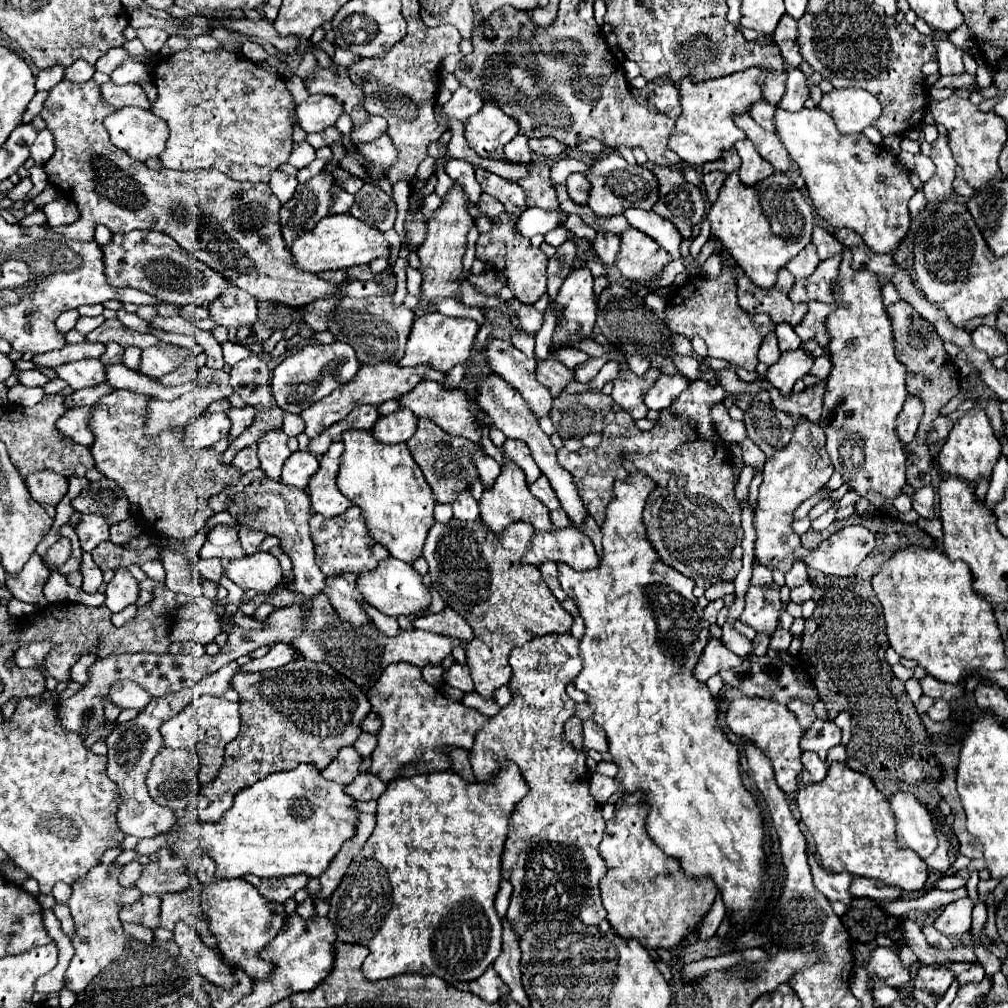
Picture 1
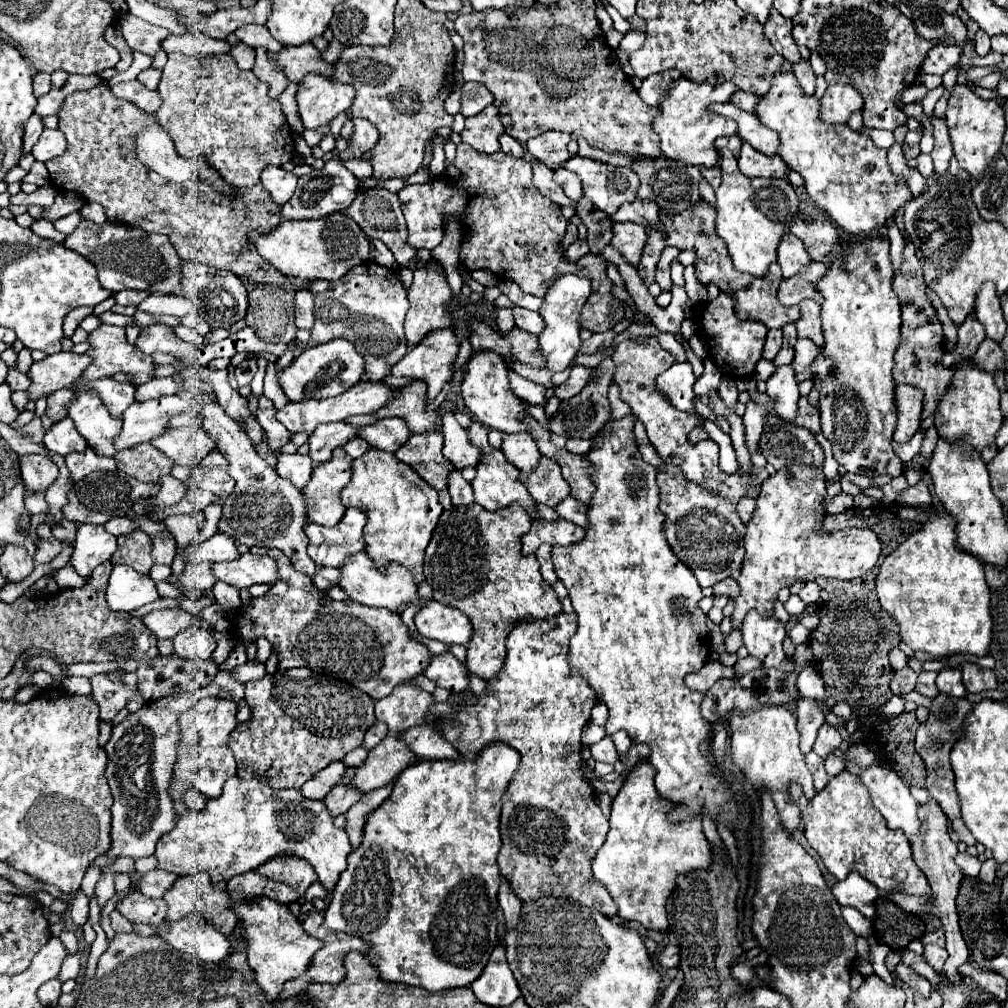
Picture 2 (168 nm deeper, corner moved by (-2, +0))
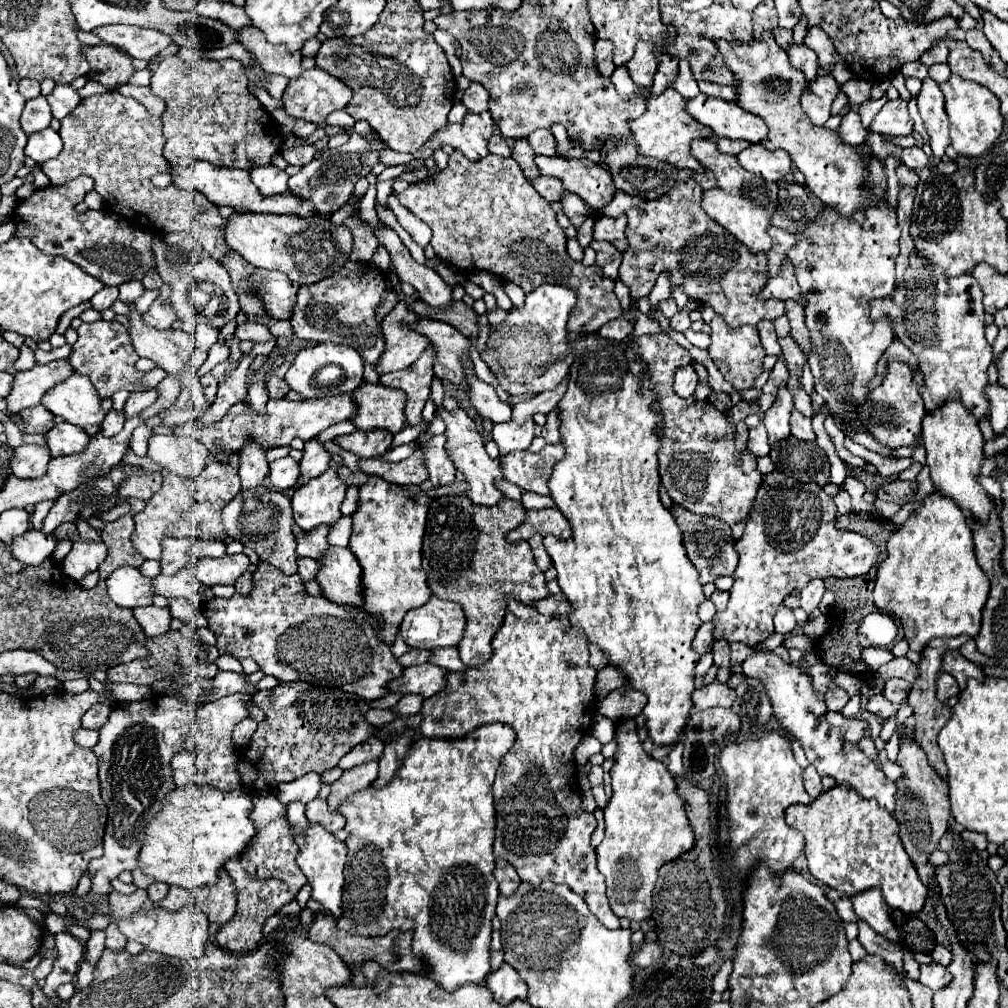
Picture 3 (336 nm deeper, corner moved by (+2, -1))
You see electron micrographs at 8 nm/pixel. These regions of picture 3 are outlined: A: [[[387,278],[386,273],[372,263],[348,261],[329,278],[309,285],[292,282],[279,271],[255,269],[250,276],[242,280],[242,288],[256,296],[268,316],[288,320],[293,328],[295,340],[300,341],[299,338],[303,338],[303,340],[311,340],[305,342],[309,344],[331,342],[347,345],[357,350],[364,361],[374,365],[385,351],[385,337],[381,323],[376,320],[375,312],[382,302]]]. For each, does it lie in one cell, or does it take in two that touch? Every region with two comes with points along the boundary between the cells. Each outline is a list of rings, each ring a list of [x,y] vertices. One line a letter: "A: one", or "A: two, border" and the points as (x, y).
A: two, border (300, 285), (290, 307), (288, 319)

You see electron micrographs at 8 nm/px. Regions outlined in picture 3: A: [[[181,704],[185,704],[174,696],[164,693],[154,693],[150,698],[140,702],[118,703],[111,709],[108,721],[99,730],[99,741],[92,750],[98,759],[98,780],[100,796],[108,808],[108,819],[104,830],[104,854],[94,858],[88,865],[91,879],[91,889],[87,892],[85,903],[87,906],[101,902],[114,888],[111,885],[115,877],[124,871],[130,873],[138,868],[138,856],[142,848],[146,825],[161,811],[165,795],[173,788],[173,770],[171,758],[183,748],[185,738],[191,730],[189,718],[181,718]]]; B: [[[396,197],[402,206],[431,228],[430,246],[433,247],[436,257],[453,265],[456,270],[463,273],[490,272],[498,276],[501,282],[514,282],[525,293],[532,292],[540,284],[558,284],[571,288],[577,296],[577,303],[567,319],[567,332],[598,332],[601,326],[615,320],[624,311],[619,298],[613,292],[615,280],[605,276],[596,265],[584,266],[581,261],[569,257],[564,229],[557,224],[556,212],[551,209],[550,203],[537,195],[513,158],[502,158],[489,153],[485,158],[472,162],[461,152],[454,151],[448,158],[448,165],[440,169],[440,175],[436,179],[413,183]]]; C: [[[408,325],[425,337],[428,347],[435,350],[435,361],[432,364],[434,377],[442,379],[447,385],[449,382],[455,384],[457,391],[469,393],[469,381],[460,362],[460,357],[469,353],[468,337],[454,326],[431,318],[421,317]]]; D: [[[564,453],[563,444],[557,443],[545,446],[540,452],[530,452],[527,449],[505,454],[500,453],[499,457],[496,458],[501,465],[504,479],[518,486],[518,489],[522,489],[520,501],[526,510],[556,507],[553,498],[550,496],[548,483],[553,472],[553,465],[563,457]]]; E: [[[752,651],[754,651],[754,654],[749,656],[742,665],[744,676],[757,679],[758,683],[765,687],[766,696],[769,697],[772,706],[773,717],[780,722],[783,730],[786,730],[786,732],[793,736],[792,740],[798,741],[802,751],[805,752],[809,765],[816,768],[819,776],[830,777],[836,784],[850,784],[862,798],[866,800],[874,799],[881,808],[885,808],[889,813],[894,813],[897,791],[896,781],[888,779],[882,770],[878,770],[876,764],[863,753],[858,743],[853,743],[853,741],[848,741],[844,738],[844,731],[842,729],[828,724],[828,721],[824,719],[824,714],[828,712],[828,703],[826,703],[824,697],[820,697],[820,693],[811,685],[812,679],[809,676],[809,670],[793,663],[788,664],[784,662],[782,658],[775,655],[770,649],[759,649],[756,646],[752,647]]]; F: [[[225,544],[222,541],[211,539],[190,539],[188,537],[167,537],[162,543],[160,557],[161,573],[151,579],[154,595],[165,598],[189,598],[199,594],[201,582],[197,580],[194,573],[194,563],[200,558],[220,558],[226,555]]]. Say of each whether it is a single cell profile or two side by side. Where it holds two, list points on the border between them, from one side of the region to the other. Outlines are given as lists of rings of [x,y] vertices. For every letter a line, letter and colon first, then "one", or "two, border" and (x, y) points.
A: one
B: one
C: one
D: two, border (522, 490), (527, 489), (540, 495), (549, 496)
E: one
F: two, border (192, 566), (182, 567), (172, 574), (160, 573)

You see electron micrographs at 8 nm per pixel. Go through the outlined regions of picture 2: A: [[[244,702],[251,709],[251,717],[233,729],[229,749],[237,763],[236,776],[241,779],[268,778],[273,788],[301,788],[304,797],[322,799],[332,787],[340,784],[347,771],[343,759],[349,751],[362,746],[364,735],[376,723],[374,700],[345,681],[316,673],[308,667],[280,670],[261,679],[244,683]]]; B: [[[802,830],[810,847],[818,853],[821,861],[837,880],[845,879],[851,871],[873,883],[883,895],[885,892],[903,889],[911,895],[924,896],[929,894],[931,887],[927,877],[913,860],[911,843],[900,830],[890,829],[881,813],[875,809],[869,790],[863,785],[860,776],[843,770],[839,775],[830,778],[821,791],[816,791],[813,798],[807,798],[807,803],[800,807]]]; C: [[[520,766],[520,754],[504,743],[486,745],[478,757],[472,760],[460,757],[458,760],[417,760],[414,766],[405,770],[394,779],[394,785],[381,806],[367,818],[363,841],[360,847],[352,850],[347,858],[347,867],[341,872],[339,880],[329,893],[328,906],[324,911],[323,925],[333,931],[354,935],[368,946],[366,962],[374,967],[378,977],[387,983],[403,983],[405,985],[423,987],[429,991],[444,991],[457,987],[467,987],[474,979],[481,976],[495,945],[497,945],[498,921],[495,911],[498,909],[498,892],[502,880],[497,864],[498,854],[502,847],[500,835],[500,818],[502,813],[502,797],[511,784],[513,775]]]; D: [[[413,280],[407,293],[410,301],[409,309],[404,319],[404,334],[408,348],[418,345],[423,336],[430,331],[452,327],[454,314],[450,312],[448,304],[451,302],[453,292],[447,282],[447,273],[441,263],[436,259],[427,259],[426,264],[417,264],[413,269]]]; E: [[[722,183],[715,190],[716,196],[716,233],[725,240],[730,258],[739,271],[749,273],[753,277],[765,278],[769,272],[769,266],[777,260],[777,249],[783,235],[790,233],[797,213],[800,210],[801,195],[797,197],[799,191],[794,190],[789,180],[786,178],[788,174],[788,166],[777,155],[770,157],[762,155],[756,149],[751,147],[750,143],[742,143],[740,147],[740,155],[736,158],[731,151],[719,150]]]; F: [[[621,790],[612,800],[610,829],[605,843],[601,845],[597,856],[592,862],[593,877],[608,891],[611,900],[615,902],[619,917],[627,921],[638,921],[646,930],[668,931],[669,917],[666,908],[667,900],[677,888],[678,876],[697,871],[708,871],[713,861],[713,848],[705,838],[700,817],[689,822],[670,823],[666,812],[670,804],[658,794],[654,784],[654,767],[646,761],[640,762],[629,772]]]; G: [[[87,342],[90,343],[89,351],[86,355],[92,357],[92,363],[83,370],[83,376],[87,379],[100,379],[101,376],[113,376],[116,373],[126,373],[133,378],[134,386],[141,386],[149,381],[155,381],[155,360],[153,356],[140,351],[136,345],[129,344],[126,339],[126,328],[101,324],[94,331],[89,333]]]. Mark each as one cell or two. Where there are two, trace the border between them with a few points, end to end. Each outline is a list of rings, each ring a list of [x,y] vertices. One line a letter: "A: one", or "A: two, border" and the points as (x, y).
A: two, border (342, 760), (333, 760), (299, 787)
B: one
C: one
D: one
E: two, border (738, 158), (738, 168), (750, 178), (756, 176), (785, 177)
F: one
G: one

